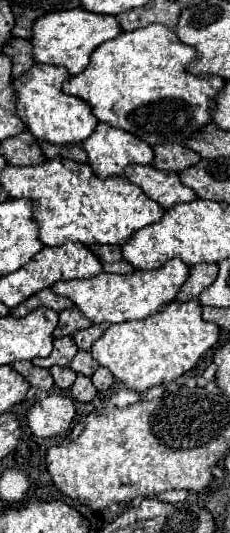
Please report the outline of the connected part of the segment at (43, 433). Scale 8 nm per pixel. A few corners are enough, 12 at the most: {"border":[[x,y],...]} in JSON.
{"border":[[51,394],[27,410],[41,438],[69,432],[73,400]]}

